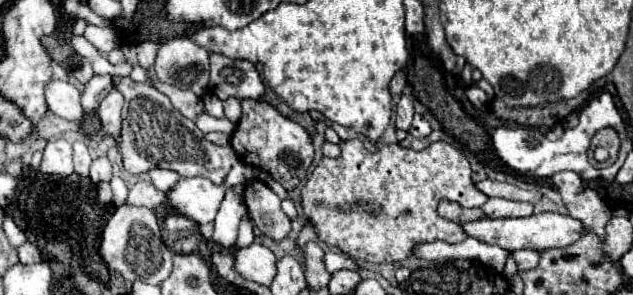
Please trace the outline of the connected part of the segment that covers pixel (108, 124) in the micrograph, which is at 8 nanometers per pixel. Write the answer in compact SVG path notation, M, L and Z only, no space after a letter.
M114 88L98 106L98 116L102 122L102 128L112 136L112 138L120 138L120 128L122 128L122 120L120 120L120 110L122 110L124 98L118 92L118 88Z

